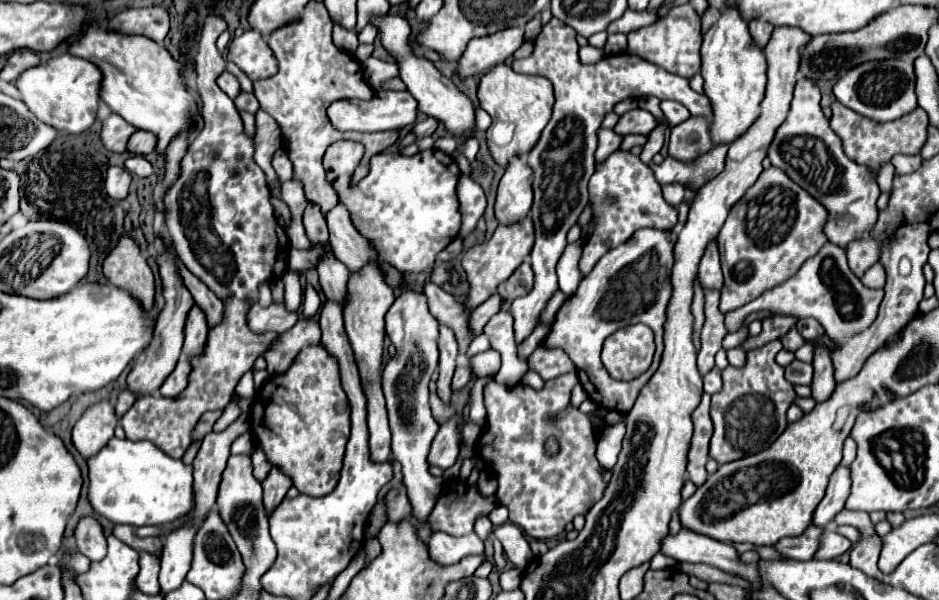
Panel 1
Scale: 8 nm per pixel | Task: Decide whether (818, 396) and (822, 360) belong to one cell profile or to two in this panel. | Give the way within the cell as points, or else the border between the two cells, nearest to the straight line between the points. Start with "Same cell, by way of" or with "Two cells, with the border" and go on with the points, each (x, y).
Same cell, by way of (819, 378)

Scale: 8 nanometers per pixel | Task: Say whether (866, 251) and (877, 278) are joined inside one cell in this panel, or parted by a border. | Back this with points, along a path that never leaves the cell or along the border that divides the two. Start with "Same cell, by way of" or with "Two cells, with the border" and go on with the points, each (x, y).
Two cells, with the border (860, 277), (863, 277), (863, 274), (865, 274), (865, 272), (869, 268), (871, 268), (871, 266), (873, 266), (873, 264), (878, 263)

